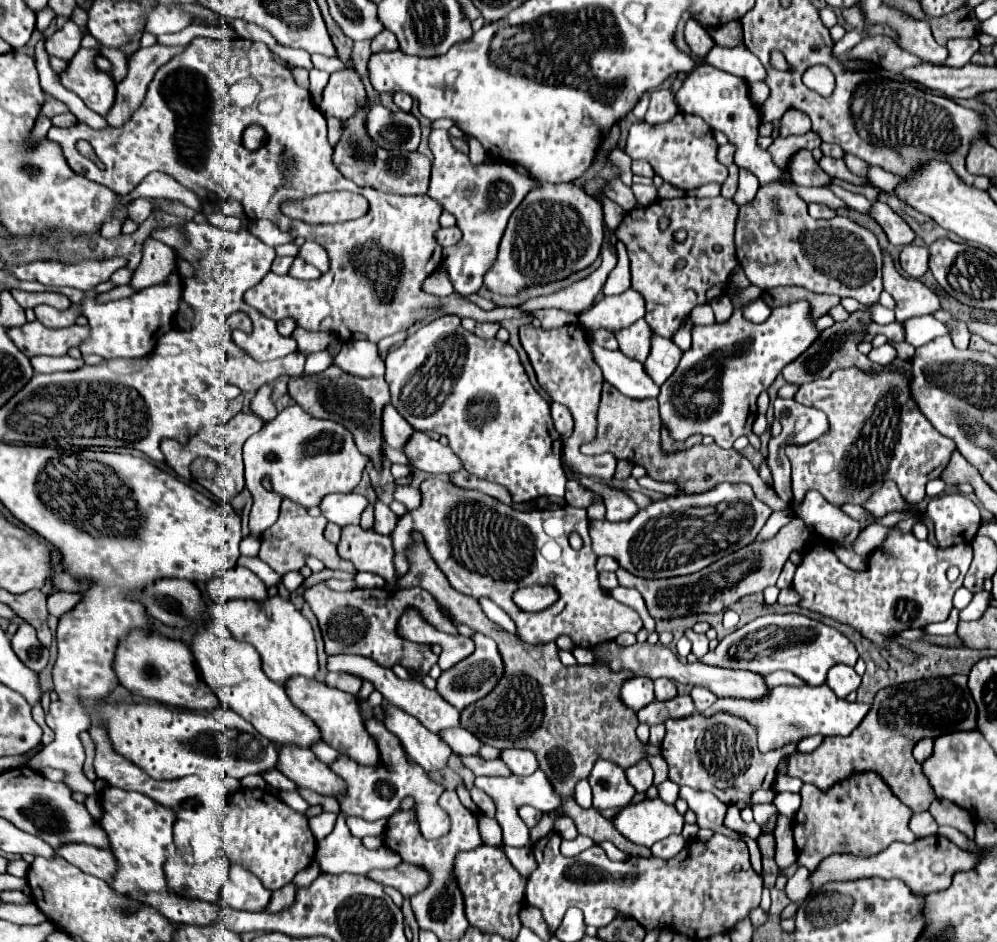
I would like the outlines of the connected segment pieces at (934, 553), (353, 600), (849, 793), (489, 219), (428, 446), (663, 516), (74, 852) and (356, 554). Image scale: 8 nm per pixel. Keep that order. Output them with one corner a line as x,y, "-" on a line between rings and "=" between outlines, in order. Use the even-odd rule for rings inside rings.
892,531
884,545
870,555
868,569
862,573
848,569
826,543
808,547
802,565
796,569
794,589
802,595
800,607
848,623
876,645
886,647
896,631
920,629
928,623
948,619
954,591
962,587
970,561
970,543
938,549
918,541
912,533
902,535
900,531
-
952,565
960,569
960,579
956,583
946,579
946,571
=
316,583
314,587
306,589
304,597
320,621
320,629
322,629
322,637
324,637
328,655
338,655
338,653
362,655
362,657
368,657
368,659
380,663
382,667
402,665
408,671
420,671
420,675
424,677
430,673
430,669
434,667
438,657
432,653
430,645
414,643
414,641
402,639
398,635
396,627
406,608
418,609
422,617
439,631
458,635
458,630
453,622
442,615
436,599
420,587
412,587
412,589
404,589
404,591
354,589
348,593
338,593
338,591
328,589
324,583
=
876,773
856,775
844,783
838,783
828,793
804,785
800,795
802,805
794,815
794,841
800,855
798,861
784,871
786,877
792,877
800,865
814,873
820,861
832,853
872,857
884,851
892,841
912,843
916,839
914,833
908,829
912,809
900,803
900,799
=
432,129
428,145
434,155
428,195
444,203
444,209
456,217
456,225
462,231
462,239
454,247
446,247
442,251
442,265
446,267
456,293
470,295
482,287
484,275
494,265
498,245
512,211
536,183
526,175
516,173
506,163
470,163
468,155
452,147
450,135
444,129
=
414,431
410,435
410,439
404,445
404,453
412,469
420,469
432,475
448,475
452,471
462,469
460,459
456,459
450,447
430,439
422,431
=
720,483
706,493
652,501
628,521
591,521
589,534
596,555
614,557
628,573
644,579
670,579
696,573
750,545
758,535
758,519
760,499
750,485
=
66,843
60,845
56,853
68,863
82,869
84,873
94,875
106,883
110,883
112,875
116,873
116,861
112,859
112,853
108,849
100,849
84,843
=
360,525
344,527
336,549
340,559
350,561
356,571
370,571
384,577
388,589
396,585
398,579
392,563
394,549
388,535
378,535
374,529
364,531

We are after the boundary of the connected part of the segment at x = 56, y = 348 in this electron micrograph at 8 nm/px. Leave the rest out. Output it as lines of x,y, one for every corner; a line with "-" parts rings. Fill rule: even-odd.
34,321
8,331
8,337
26,357
64,355
70,347
78,347
88,337
88,327
72,325
66,329
48,329

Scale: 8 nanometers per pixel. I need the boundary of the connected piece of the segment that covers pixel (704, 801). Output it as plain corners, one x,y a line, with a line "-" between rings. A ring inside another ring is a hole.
680,787
680,799
684,799
688,803
688,807
696,813
698,825
702,829
712,829
712,831
720,831
724,835
738,837
734,831
730,831
722,825
728,807
722,801
718,801
716,795
694,791
690,787

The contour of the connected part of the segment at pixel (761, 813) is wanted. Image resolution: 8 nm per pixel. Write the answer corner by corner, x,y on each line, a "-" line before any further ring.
770,803
770,805
754,805
752,811
754,811
754,821
756,821
758,825
764,825
764,823
770,819
770,815
778,813
772,803

